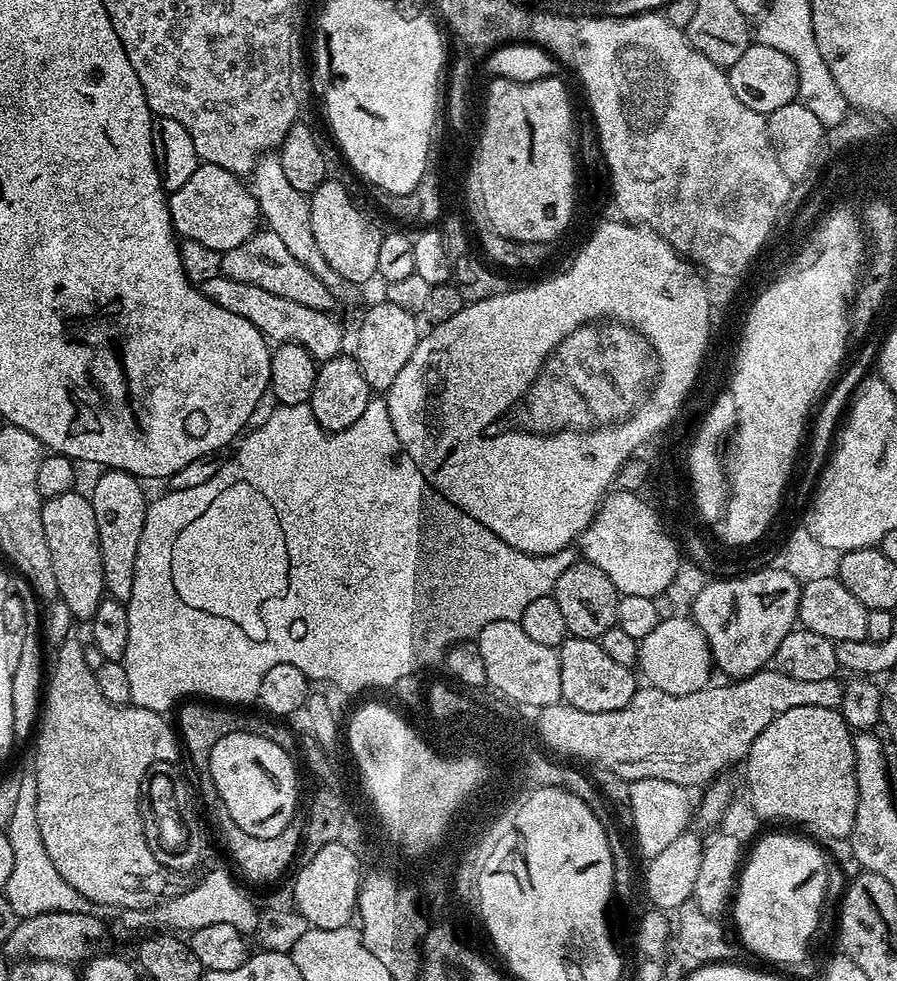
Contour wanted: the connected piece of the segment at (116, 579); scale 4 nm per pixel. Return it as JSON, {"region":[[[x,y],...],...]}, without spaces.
{"region":[[[104,470],[90,491],[94,518],[98,522],[98,546],[102,550],[104,591],[111,599],[127,602],[134,590],[134,562],[138,558],[138,542],[142,542],[142,526],[150,503],[144,497],[141,481],[122,470]]]}

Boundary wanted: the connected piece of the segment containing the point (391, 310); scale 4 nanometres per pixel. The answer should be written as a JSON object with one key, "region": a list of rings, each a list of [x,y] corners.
{"region":[[[385,298],[379,300],[377,304],[372,304],[365,310],[364,317],[360,320],[354,355],[369,389],[373,393],[384,394],[390,386],[394,386],[394,378],[398,378],[402,366],[410,362],[410,354],[414,354],[418,346],[422,328],[416,325],[417,317],[410,310],[404,310]]]}

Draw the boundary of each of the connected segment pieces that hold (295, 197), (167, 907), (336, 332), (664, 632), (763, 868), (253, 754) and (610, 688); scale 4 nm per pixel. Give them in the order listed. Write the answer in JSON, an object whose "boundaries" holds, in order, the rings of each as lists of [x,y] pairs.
{"boundaries":[[[[265,154],[256,160],[250,173],[250,194],[258,202],[267,231],[278,234],[286,250],[290,250],[290,254],[294,254],[294,258],[298,258],[298,262],[302,262],[312,274],[318,274],[318,278],[322,278],[324,285],[332,291],[333,297],[339,301],[354,299],[358,292],[357,285],[342,278],[338,270],[330,270],[326,258],[322,258],[322,250],[318,250],[318,242],[314,242],[314,230],[310,226],[310,199],[305,193],[294,190],[286,174],[282,174],[279,155]]],[[[216,868],[206,873],[193,888],[170,897],[165,904],[157,903],[154,908],[157,922],[165,924],[168,927],[165,929],[180,934],[191,934],[202,926],[215,926],[218,922],[226,922],[226,926],[234,926],[234,930],[245,934],[255,933],[258,905],[236,885],[237,877],[229,872],[224,868]]],[[[220,275],[218,278],[210,278],[209,281],[200,284],[200,292],[206,294],[211,301],[222,309],[232,314],[241,315],[248,322],[253,322],[265,339],[273,343],[293,343],[304,346],[318,362],[329,360],[339,355],[342,351],[344,332],[335,315],[324,311],[313,310],[308,306],[299,305],[288,298],[279,297],[260,286],[238,282],[232,277]]],[[[665,615],[646,634],[646,638],[639,640],[640,659],[638,672],[644,676],[651,687],[658,690],[666,690],[666,694],[681,696],[682,694],[694,694],[698,690],[709,687],[708,680],[714,673],[712,663],[712,651],[706,642],[706,634],[687,615]]],[[[776,832],[773,836],[764,836],[756,845],[752,852],[747,853],[742,864],[742,871],[738,877],[736,891],[734,893],[734,908],[736,904],[736,928],[740,931],[740,936],[744,939],[744,944],[752,952],[757,952],[764,960],[771,960],[773,965],[780,962],[794,963],[804,956],[809,955],[808,943],[812,940],[812,935],[816,932],[816,927],[820,924],[820,911],[824,908],[824,895],[828,892],[828,864],[824,861],[824,852],[816,844],[811,844],[808,840],[803,840],[800,836],[787,836],[784,832]]],[[[235,732],[234,734],[226,734],[222,738],[218,738],[218,742],[214,742],[214,750],[210,750],[210,758],[208,759],[207,775],[212,775],[212,784],[216,787],[216,792],[220,795],[223,811],[230,814],[230,818],[234,818],[234,822],[238,822],[238,826],[242,826],[242,830],[246,830],[246,834],[254,834],[254,838],[274,838],[274,834],[282,834],[282,830],[286,830],[286,826],[297,815],[296,812],[296,764],[293,753],[288,752],[282,746],[278,746],[274,742],[270,742],[270,738],[262,738],[258,734],[250,734],[249,732]]],[[[569,636],[558,649],[562,666],[562,700],[578,710],[590,710],[590,714],[602,714],[606,710],[622,710],[638,687],[635,671],[614,662],[599,640],[587,640]]]]}

